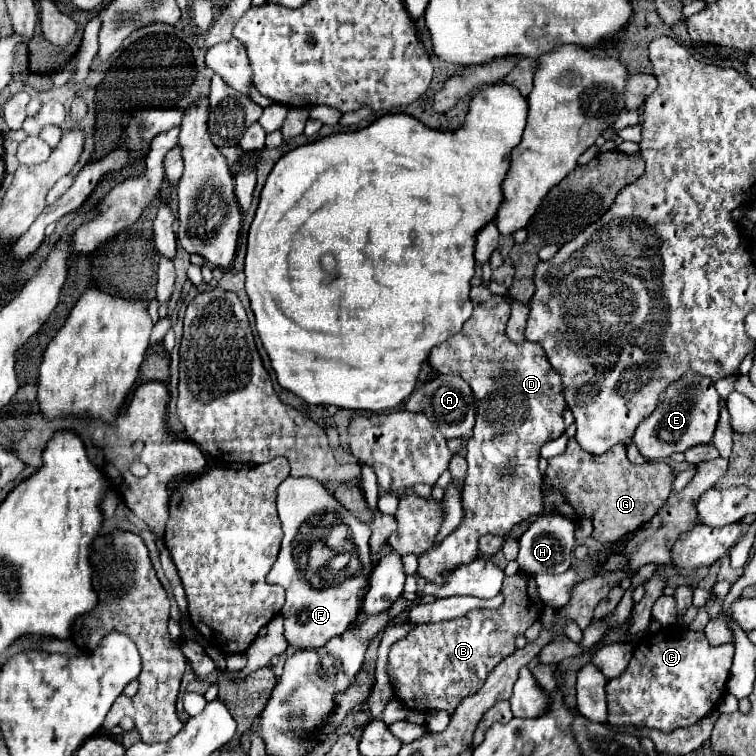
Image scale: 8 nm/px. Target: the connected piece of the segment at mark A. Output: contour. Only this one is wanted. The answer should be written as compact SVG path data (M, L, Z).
M437 375L437 377L433 377L429 383L425 383L419 389L415 389L415 393L405 403L405 409L413 411L413 413L425 413L433 421L433 425L437 425L437 429L447 439L463 437L475 425L475 399L473 399L473 391L467 385L467 381L463 381L457 375Z

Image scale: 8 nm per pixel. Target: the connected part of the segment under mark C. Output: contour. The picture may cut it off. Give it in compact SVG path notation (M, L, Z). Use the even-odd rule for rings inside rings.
M675 625L675 629L665 627L649 635L635 649L627 669L605 685L607 721L613 725L655 727L663 733L695 725L707 717L725 695L733 649L733 643L713 647L703 633L683 625Z

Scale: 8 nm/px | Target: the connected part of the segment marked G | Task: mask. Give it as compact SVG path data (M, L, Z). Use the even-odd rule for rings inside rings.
M569 439L563 455L549 459L545 481L553 493L543 501L543 513L559 513L567 517L591 517L593 537L611 545L637 527L647 523L671 493L673 473L665 461L633 465L627 459L625 445L615 445L609 453L589 455L575 439Z

